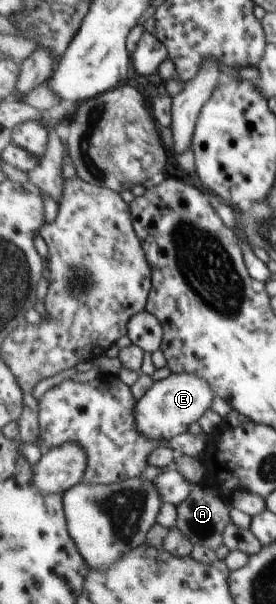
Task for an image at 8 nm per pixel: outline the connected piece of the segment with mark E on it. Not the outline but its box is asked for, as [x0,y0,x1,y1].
[138,373,214,441]

